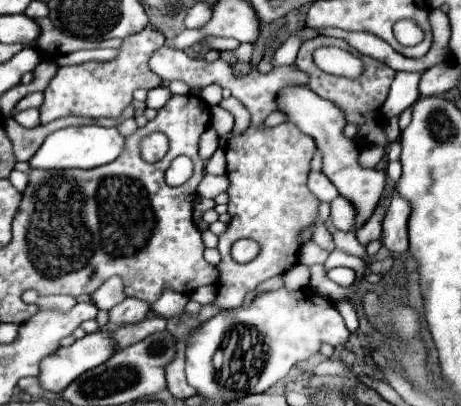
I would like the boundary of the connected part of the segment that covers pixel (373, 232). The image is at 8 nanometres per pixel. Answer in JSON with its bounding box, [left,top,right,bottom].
[356,205,386,245]

